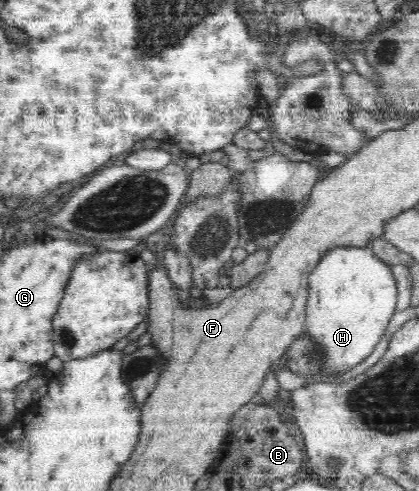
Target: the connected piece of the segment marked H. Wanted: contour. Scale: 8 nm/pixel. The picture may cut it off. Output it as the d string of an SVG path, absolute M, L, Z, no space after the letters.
M336 247L309 276L305 333L321 352L321 370L344 372L368 358L396 312L398 289L390 265L367 247Z

